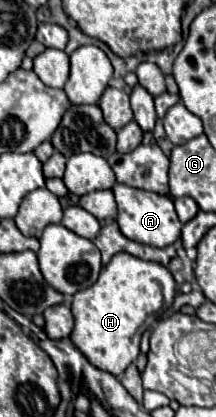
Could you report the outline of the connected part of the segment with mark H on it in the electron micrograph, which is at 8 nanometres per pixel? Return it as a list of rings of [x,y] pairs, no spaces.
[[[120,252],[108,266],[102,268],[96,284],[74,294],[72,314],[76,324],[70,340],[92,366],[118,376],[136,360],[144,330],[172,306],[174,296],[176,282],[162,264],[146,262],[132,254]]]

